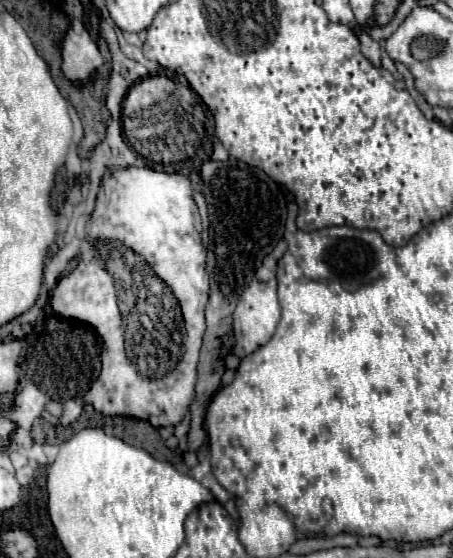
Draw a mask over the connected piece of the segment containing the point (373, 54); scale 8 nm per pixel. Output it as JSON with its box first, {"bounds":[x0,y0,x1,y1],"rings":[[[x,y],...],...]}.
{"bounds":[359,34,381,68],"rings":[[[359,34],[359,40],[361,40],[361,52],[365,54],[365,58],[369,58],[369,62],[379,68],[381,66],[381,48],[379,48],[379,42],[375,42],[367,34]]]}

